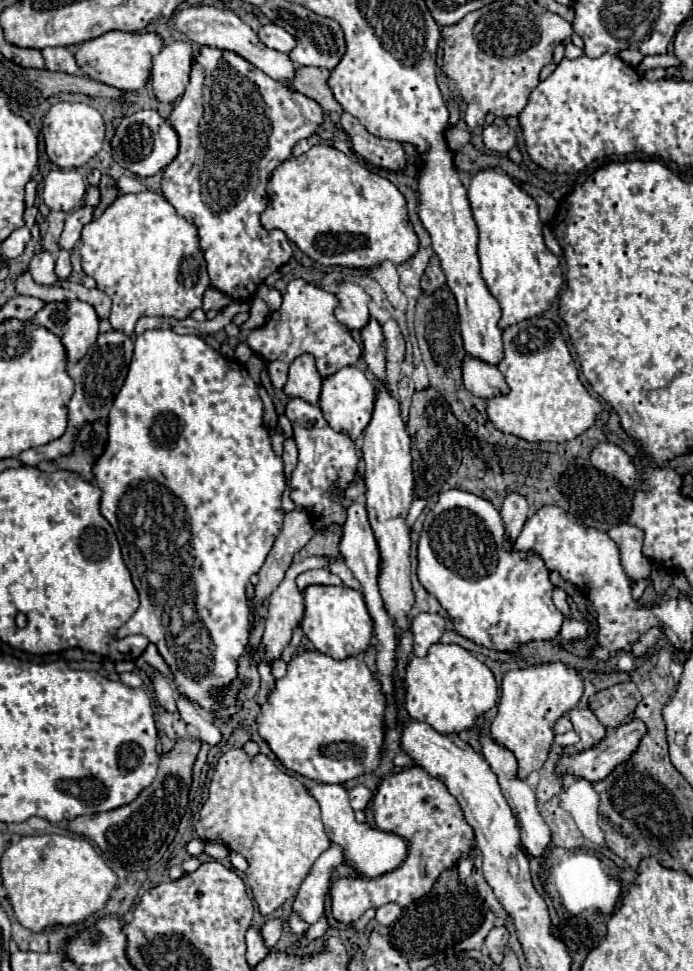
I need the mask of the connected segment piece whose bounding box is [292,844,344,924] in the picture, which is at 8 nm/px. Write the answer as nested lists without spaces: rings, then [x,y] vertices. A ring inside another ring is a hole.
[[[332,844],[320,858],[314,862],[312,872],[302,882],[298,896],[292,904],[292,910],[298,912],[306,922],[314,924],[324,912],[324,900],[328,894],[330,878],[334,870],[344,862],[344,850],[338,844]]]

